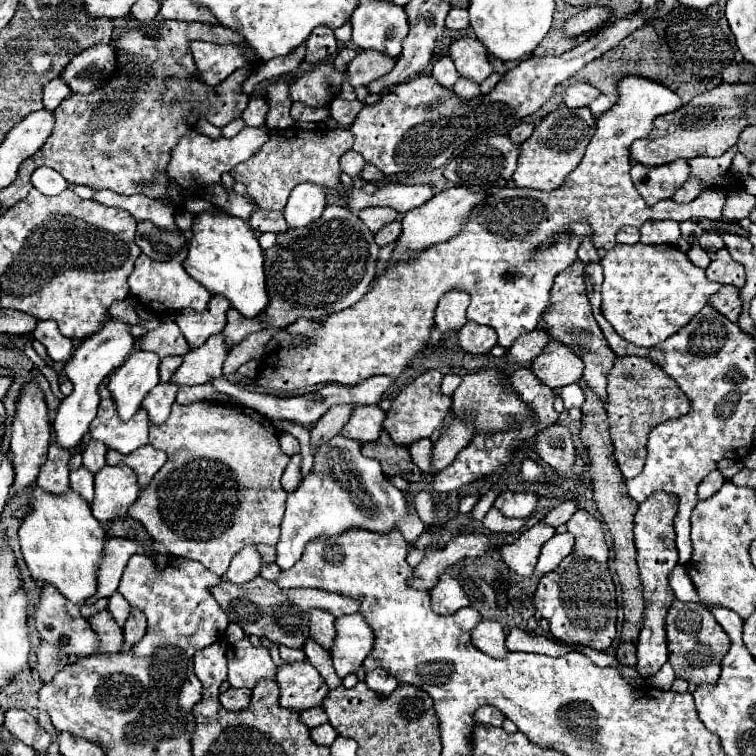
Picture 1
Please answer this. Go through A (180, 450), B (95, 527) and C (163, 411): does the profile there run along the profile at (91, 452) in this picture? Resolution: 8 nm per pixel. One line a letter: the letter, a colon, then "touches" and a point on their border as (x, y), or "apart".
A: apart
B: apart
C: apart

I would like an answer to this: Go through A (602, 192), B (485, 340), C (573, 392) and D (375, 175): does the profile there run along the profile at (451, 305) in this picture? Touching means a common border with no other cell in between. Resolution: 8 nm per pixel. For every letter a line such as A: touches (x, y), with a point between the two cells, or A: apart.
A: touches (449, 292)
B: touches (461, 326)
C: apart
D: apart

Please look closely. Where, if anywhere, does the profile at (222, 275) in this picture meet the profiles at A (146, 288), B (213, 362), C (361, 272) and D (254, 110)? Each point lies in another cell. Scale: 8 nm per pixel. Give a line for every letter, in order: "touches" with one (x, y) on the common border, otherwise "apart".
A: touches (190, 275)
B: apart
C: touches (266, 292)
D: apart

